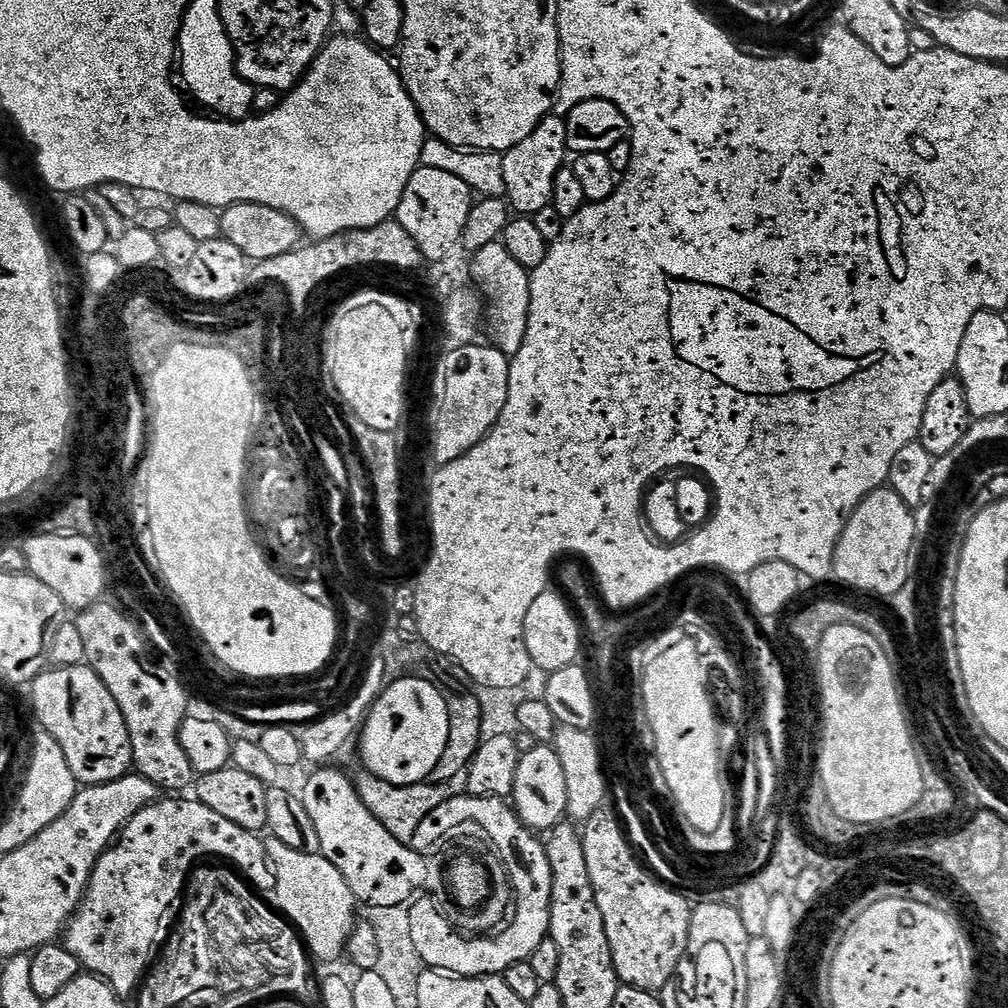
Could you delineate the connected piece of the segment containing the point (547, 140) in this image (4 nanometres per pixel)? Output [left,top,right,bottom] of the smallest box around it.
[502,114,568,218]

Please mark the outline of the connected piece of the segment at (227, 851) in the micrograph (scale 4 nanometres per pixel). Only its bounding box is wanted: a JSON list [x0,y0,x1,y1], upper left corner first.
[62,798,276,998]

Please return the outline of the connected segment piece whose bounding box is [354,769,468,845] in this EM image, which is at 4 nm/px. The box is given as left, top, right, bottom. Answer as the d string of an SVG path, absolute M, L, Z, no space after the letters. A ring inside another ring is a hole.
M364 770L361 776L355 777L356 792L360 795L360 800L364 803L370 814L374 816L398 840L400 843L411 845L415 831L418 826L422 826L422 821L426 819L426 814L431 814L434 810L438 810L438 806L442 806L446 802L450 802L454 798L465 795L468 791L468 770L461 770L459 774L454 774L454 778L450 778L446 782L421 782L419 784L395 784L394 782L386 782L382 778L378 778L374 773Z

